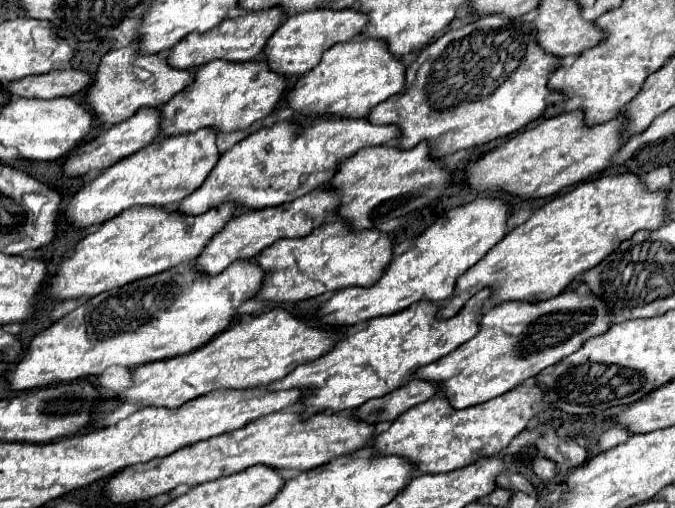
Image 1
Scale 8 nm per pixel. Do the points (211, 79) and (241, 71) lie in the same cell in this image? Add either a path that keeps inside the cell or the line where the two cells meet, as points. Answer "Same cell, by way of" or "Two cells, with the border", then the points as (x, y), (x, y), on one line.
Same cell, by way of (232, 84)

